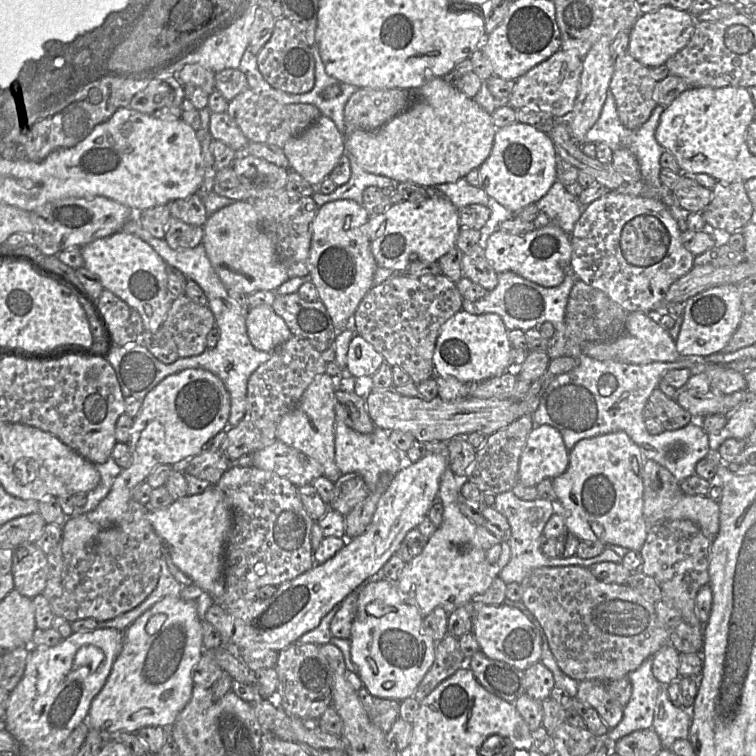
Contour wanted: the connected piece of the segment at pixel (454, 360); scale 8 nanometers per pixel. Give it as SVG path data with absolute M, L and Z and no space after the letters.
M463 309L441 327L436 340L434 375L454 377L463 383L476 383L508 372L512 365L509 330L496 313L471 314Z

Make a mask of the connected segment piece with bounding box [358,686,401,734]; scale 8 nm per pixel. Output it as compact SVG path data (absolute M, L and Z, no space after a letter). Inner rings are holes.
M365 686L360 689L358 696L370 721L387 734L399 717L401 702L377 698Z

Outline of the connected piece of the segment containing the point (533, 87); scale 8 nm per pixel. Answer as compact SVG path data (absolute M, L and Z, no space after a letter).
M559 49L516 80L509 97L514 109L529 108L551 114L554 118L570 114L578 96L583 58L578 53Z

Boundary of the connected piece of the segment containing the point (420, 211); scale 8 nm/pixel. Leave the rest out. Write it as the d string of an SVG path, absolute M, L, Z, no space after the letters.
M446 197L402 201L370 217L368 235L378 267L404 272L412 261L435 262L456 246L460 232L459 209Z

